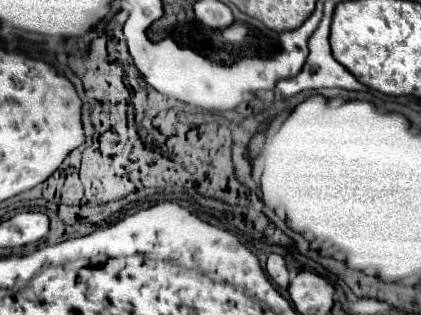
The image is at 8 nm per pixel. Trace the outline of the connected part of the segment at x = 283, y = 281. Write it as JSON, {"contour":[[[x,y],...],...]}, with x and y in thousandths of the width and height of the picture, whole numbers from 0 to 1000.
{"contour":[[[641,803],[637,835],[632,835],[632,860],[641,873],[641,886],[665,911],[665,917],[684,917],[684,854],[679,854],[679,829],[670,810],[660,803]]]}

